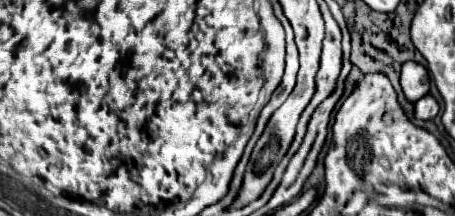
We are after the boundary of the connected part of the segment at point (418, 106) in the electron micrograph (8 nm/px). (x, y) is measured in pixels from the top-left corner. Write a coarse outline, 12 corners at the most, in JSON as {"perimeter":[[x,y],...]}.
{"perimeter":[[431,95],[415,103],[415,119],[429,121],[439,113]]}

